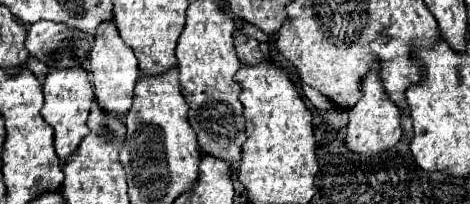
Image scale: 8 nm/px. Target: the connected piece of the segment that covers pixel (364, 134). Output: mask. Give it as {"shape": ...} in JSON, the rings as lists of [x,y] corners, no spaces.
{"shape":[[[374,61],[370,71],[364,75],[364,79],[360,81],[360,91],[362,91],[362,99],[348,111],[348,125],[346,125],[346,145],[350,151],[372,159],[382,151],[388,151],[390,147],[394,147],[400,139],[402,139],[402,111],[400,107],[390,101],[388,93],[382,87],[382,79],[380,79],[380,63]]]}

